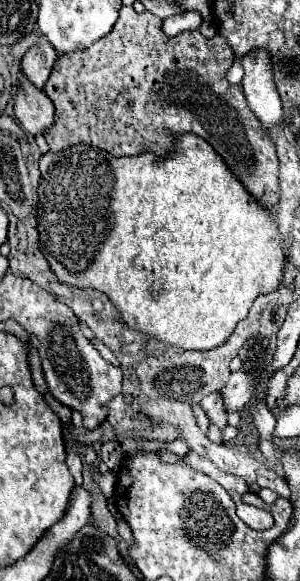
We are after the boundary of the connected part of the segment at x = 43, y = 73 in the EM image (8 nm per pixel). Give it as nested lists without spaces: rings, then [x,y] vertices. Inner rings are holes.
[[[41,36],[39,44],[29,48],[29,52],[23,56],[21,70],[31,84],[35,84],[39,90],[43,90],[43,86],[51,74],[51,68],[55,64],[55,58],[57,58],[57,52],[53,52],[53,46]]]

